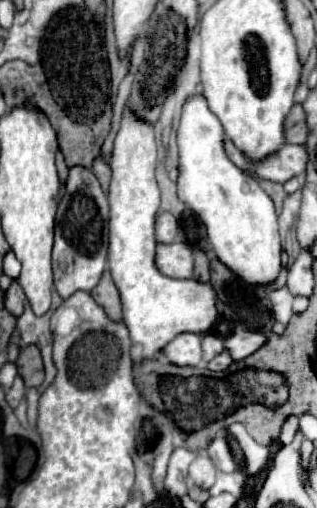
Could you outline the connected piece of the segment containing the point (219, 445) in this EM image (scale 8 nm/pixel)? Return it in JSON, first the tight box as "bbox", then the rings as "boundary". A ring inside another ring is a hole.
{"bbox":[208,436,238,472],"boundary":[[[216,436],[210,446],[208,446],[208,456],[212,458],[214,466],[220,470],[220,472],[234,472],[238,470],[238,464],[234,462],[232,458],[232,452],[228,448],[228,442],[224,436]]]}

